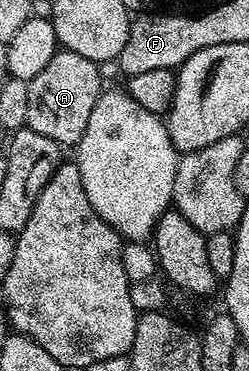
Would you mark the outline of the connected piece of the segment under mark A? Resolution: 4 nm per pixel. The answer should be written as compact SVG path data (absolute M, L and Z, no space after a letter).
M62 48L56 50L53 60L49 60L43 71L37 72L37 76L33 76L33 80L27 84L29 120L26 129L41 132L41 136L49 136L49 140L59 143L63 148L71 148L79 143L88 127L93 106L105 89L99 70L100 63L85 60L85 56L77 56L77 52Z

